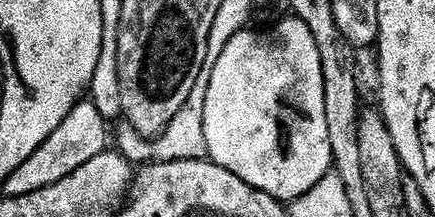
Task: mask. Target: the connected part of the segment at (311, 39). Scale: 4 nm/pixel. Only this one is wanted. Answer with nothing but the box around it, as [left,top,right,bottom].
[203,16,334,200]

